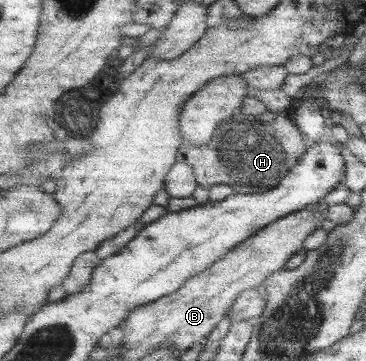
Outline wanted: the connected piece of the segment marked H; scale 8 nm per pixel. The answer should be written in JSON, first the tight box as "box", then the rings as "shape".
{"box":[178,110,311,194],"shape":[[[271,110],[256,115],[237,112],[222,122],[209,144],[197,146],[186,142],[181,147],[178,162],[194,166],[199,186],[206,190],[229,184],[239,193],[263,194],[281,185],[308,153],[311,144],[295,122],[294,115],[277,114]]]}

